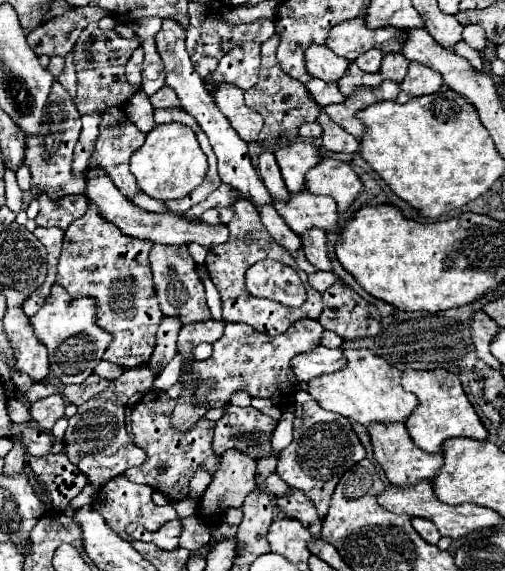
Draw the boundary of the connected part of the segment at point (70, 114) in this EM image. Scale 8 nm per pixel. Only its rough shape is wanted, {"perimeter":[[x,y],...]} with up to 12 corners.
{"perimeter":[[56,81],[40,137],[30,137],[26,163],[32,193],[52,199],[82,195],[72,175],[82,123],[74,99]]}

